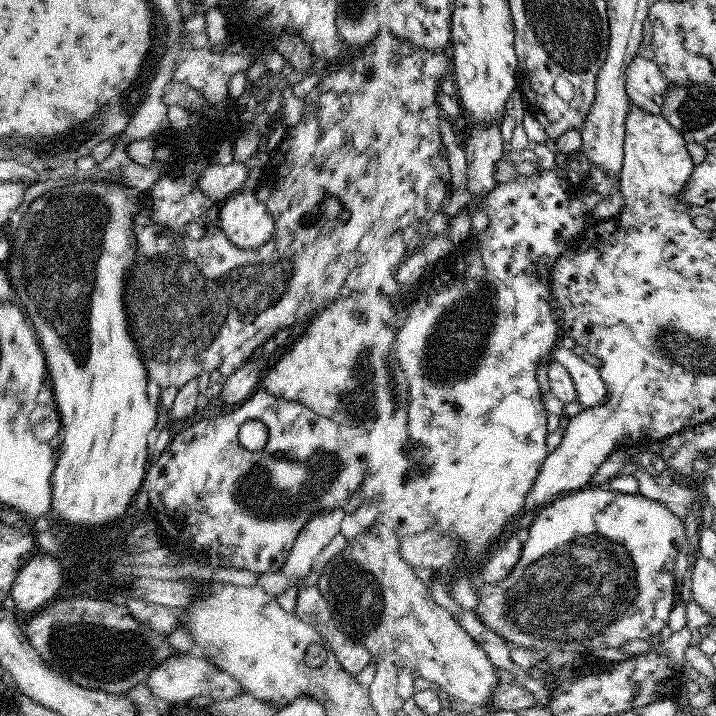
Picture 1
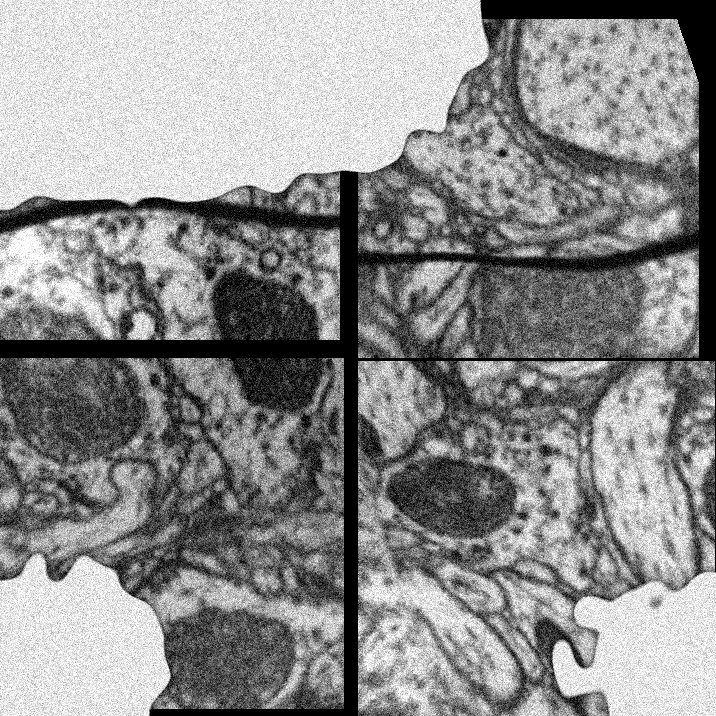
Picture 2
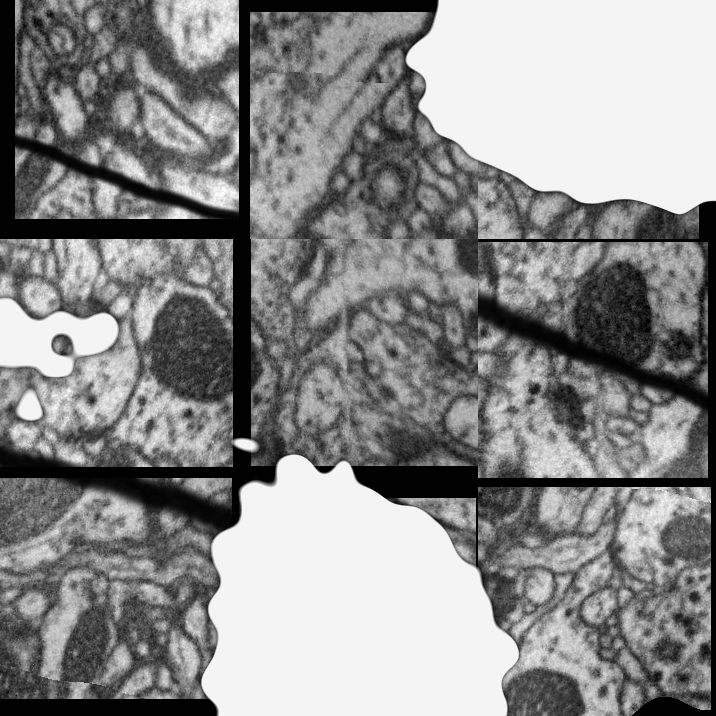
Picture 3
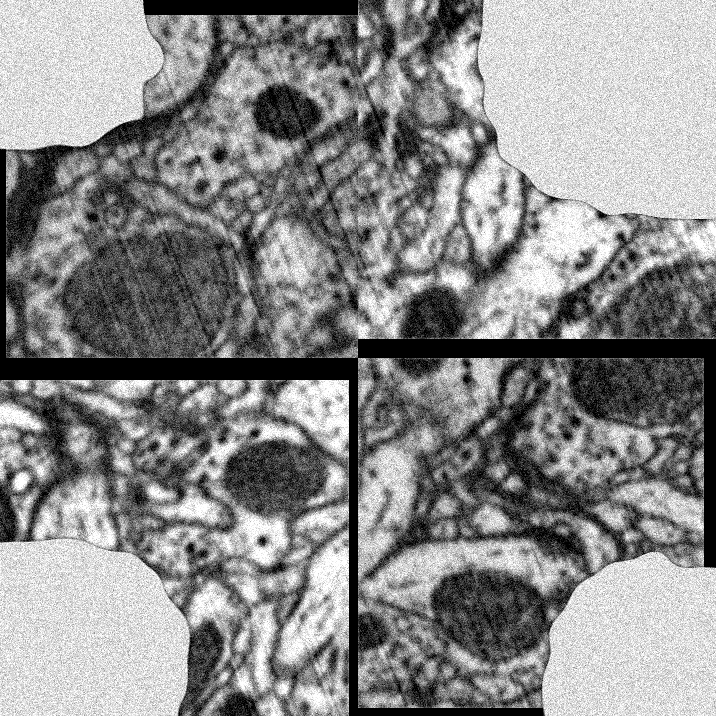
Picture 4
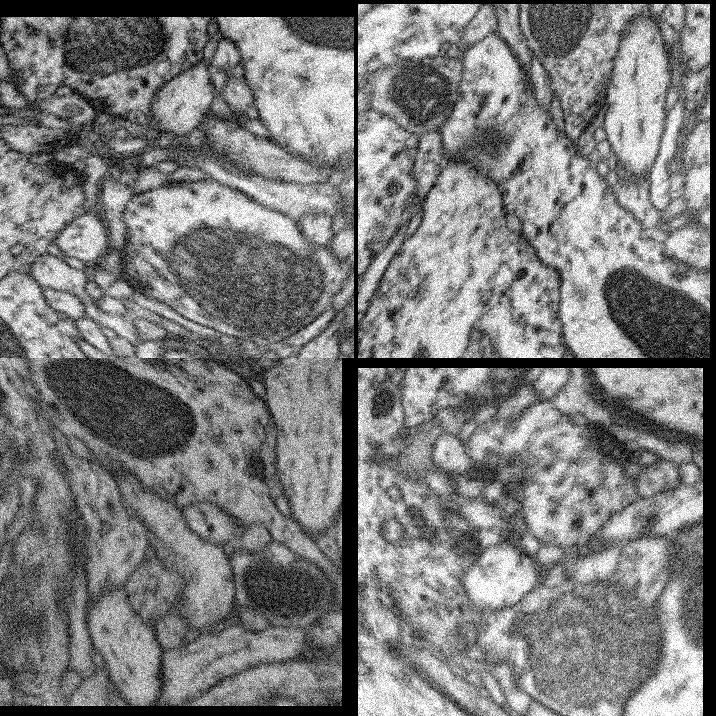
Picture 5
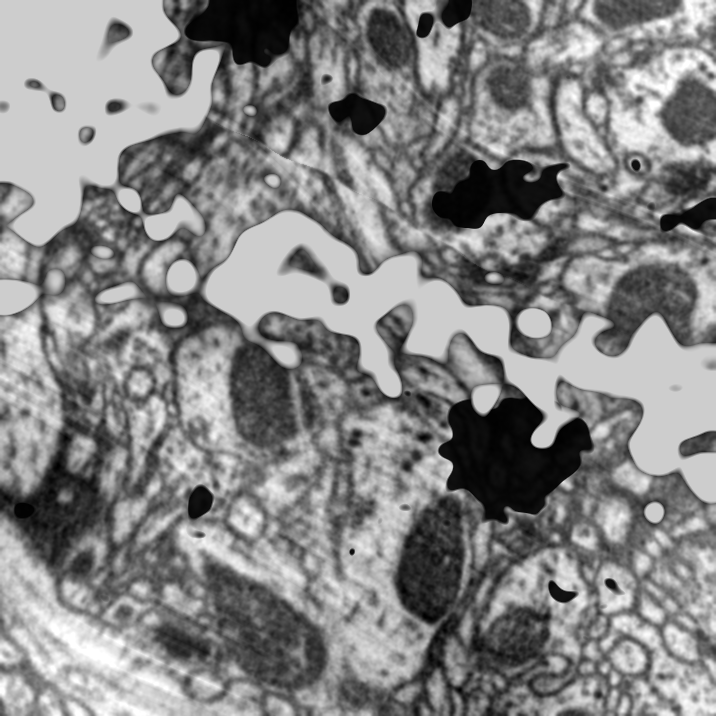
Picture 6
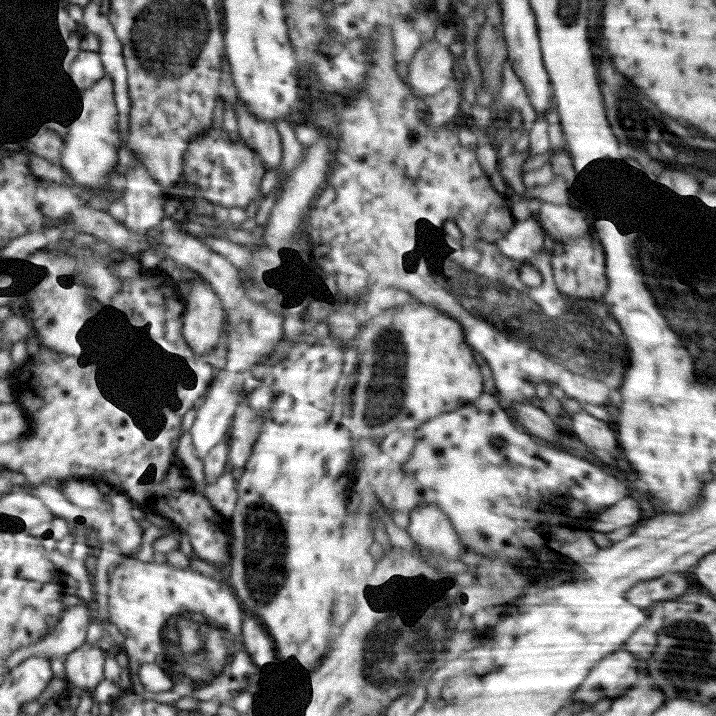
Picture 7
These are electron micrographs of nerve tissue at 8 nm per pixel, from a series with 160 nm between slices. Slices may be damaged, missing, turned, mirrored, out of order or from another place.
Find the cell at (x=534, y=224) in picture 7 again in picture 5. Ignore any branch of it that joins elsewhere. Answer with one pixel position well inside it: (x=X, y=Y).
(x=500, y=578)

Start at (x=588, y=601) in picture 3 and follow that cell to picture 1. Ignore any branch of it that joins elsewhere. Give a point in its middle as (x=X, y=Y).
(x=709, y=589)

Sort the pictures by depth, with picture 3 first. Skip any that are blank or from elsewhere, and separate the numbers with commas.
3, 6, 7, 1, 5, 2, 4

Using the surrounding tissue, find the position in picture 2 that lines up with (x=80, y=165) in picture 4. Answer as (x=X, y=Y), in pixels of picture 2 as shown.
(x=641, y=210)

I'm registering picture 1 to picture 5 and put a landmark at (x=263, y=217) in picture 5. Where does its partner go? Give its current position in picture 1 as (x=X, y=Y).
(x=554, y=525)

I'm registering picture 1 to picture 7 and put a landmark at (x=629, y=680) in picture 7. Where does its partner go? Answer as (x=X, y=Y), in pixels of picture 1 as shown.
(x=156, y=675)

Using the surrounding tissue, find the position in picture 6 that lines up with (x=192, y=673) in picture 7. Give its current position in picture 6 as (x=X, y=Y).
(x=515, y=670)

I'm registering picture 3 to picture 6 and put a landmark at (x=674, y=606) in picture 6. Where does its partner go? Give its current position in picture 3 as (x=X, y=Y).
(x=545, y=567)

